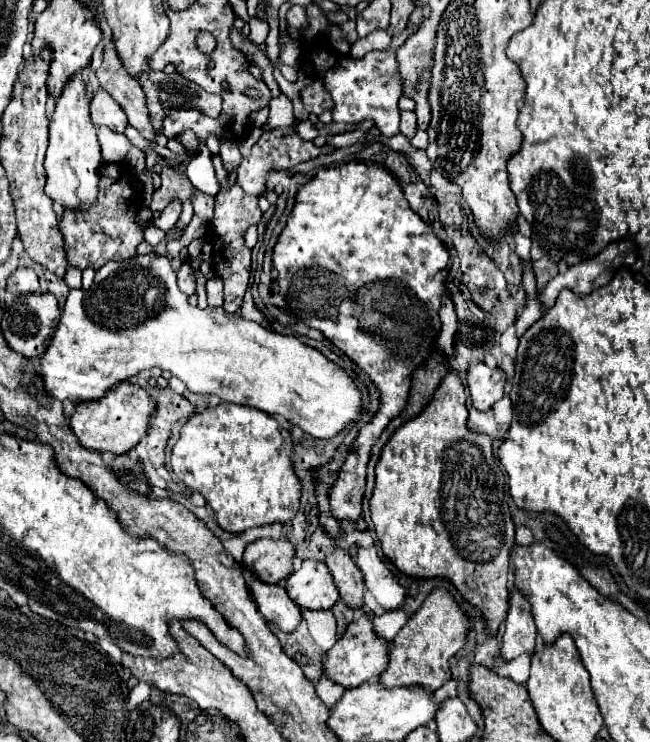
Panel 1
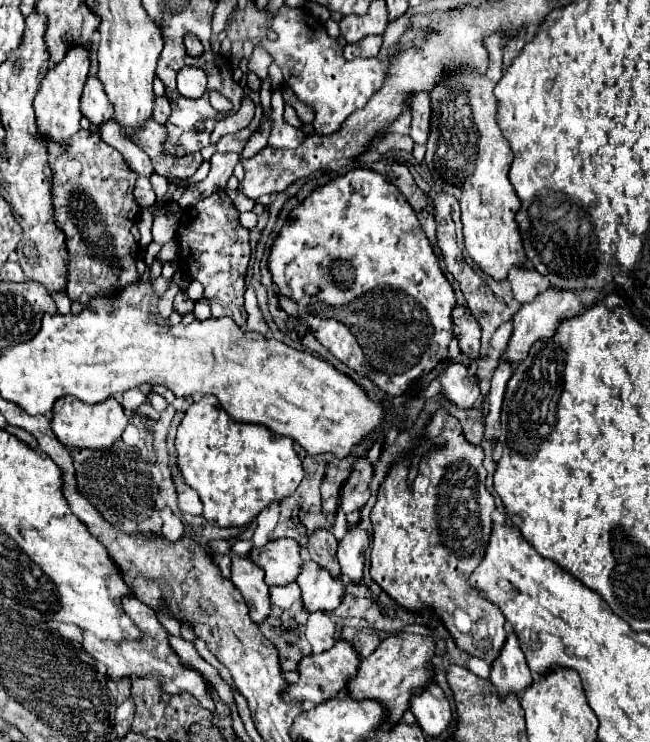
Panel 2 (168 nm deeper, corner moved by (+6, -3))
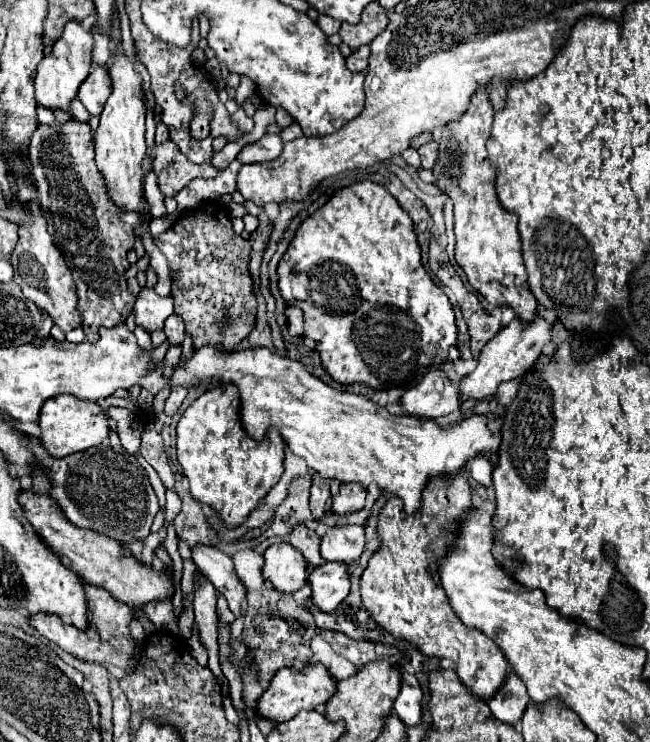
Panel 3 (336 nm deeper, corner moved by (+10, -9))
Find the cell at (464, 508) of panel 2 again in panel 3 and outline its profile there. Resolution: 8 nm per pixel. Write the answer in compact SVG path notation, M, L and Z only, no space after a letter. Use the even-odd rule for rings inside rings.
M466 471L452 479L430 481L422 493L422 509L414 515L406 515L402 499L398 497L392 497L384 505L378 521L378 537L382 539L382 545L372 555L360 579L362 605L374 623L394 639L410 641L428 657L454 661L462 685L478 699L490 699L488 707L498 721L518 725L530 703L524 683L516 675L506 679L508 663L502 651L484 633L466 627L456 617L436 573L436 559L446 555L456 539L458 519L472 509L470 483L464 475Z

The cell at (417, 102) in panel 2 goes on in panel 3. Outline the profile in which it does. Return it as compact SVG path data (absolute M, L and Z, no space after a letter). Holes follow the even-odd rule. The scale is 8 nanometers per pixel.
M434 141L426 143L426 145L422 145L422 147L418 149L418 153L420 153L420 157L422 157L422 167L424 167L424 169L434 169L436 159L438 159L438 143L434 143Z

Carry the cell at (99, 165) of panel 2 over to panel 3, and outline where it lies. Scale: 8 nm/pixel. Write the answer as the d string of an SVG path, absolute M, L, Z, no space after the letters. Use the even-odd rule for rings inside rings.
M76 119L56 125L38 123L28 151L48 231L74 275L78 311L84 317L82 329L86 339L94 341L100 327L116 327L132 313L136 299L128 293L124 279L130 267L126 255L134 247L132 227L120 221L122 209L110 203L106 195L102 173L98 173L94 163L92 129L88 123Z

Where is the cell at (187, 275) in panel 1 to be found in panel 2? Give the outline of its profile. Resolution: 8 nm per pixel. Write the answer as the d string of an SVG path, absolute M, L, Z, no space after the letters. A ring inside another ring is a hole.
M178 291L176 299L174 299L174 309L180 311L182 315L186 315L186 313L190 313L194 309L194 301L184 291Z

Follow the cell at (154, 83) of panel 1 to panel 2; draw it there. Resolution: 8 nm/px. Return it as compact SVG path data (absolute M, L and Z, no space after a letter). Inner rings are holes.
M166 95L154 99L154 113L152 113L152 117L158 123L166 123L166 119L170 117L170 99Z

